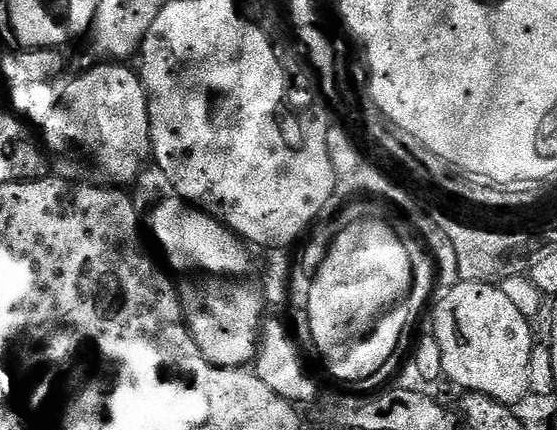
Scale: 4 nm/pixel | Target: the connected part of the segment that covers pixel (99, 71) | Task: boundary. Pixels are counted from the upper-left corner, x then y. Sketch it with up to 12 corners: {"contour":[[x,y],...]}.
{"contour":[[94,64],[41,126],[67,178],[126,187],[152,157],[129,64]]}

